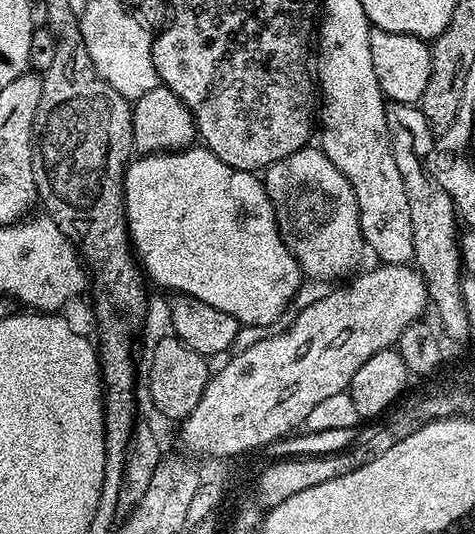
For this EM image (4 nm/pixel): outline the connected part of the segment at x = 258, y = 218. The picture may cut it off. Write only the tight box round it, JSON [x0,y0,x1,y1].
[124,145,304,328]

